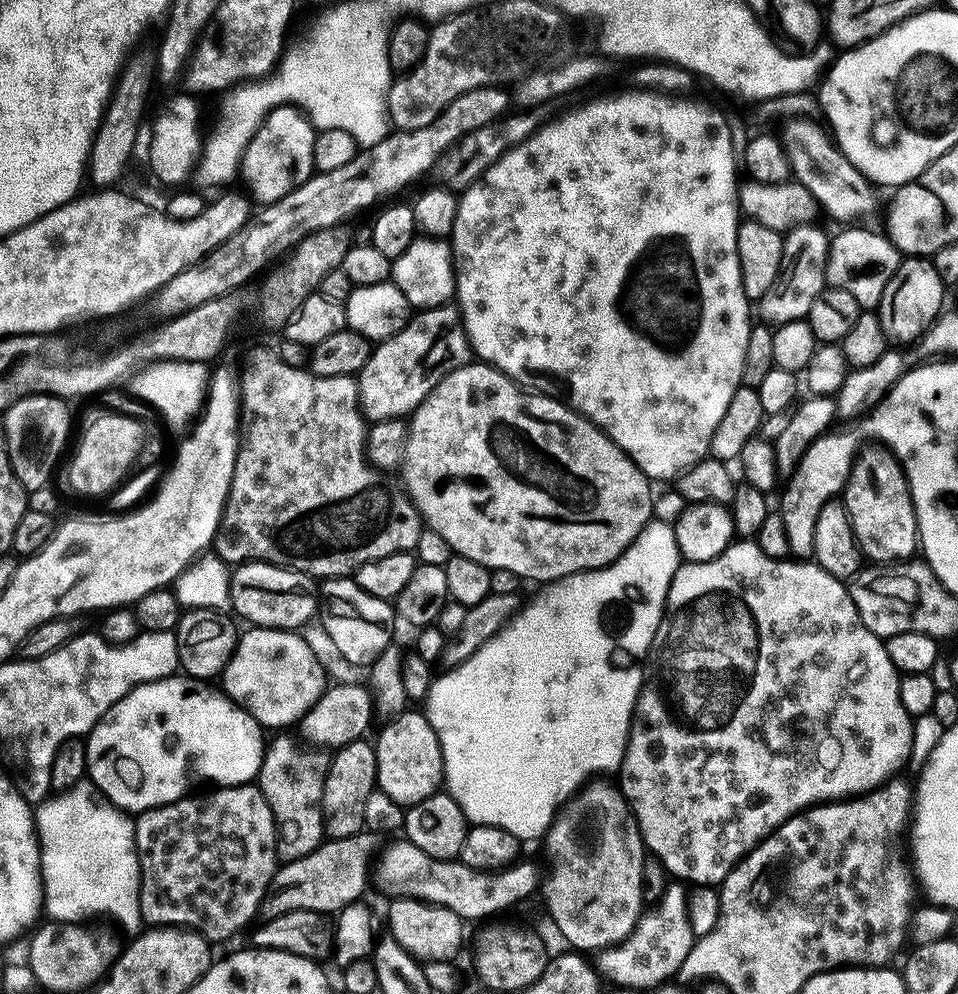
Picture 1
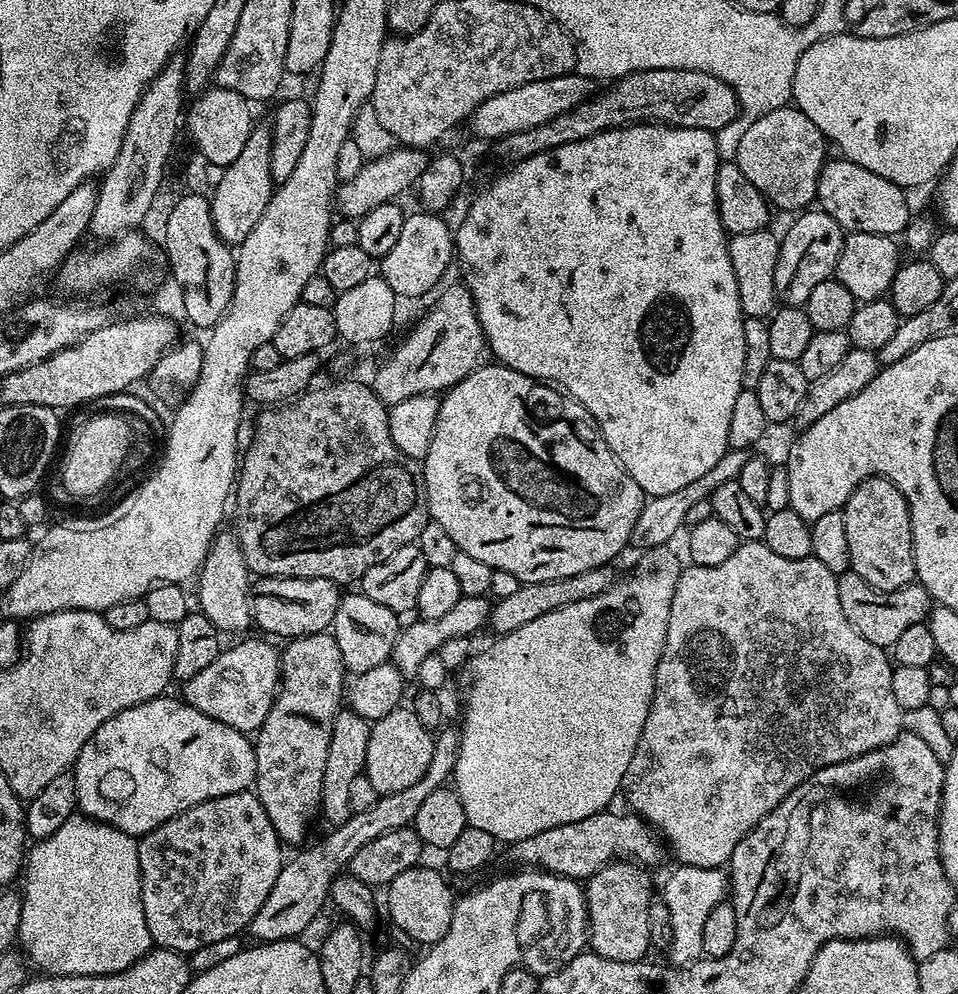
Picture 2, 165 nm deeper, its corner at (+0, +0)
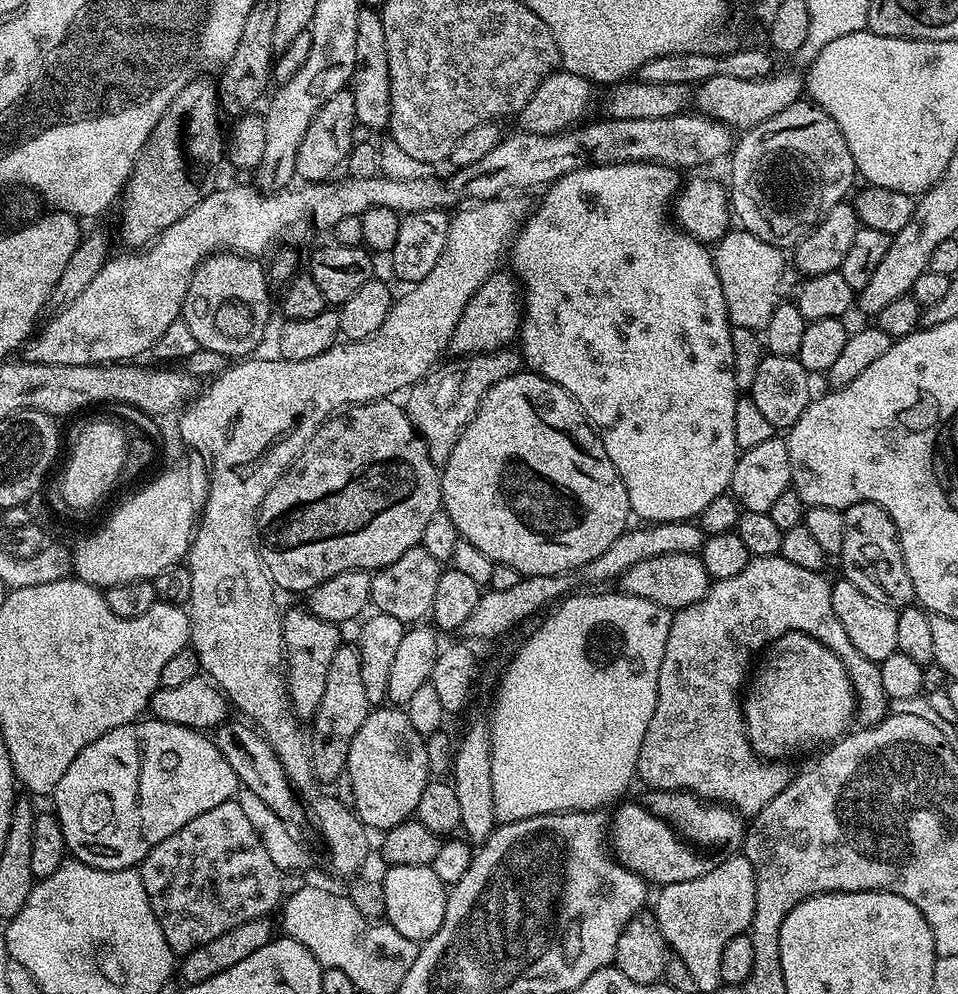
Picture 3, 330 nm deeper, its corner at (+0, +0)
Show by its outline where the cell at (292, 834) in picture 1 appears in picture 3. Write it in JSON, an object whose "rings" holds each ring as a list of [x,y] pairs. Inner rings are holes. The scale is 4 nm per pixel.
{"rings":[[[307,607],[292,608],[283,613],[282,638],[284,639],[284,654],[286,657],[286,675],[288,677],[288,701],[292,704],[292,711],[300,718],[311,718],[316,715],[318,702],[322,702],[322,690],[326,690],[326,673],[330,671],[330,662],[334,654],[340,649],[342,637],[341,629],[337,625],[326,622],[315,612],[309,612]]]}

